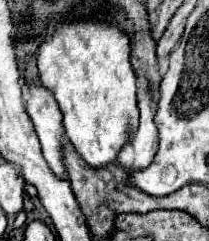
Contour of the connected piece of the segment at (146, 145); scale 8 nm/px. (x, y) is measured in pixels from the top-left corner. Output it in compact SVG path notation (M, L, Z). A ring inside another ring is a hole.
M140 79L138 109L140 109L140 127L136 133L132 133L130 143L118 153L116 159L116 165L120 165L130 173L148 167L158 149L158 129L154 125L154 113L156 113L154 97L148 91L148 83L144 79Z

